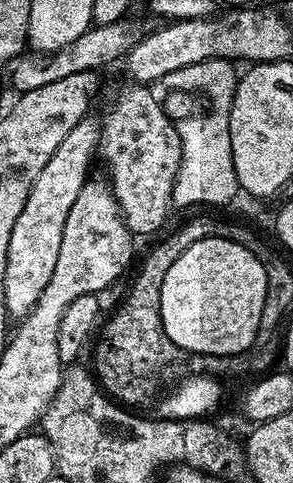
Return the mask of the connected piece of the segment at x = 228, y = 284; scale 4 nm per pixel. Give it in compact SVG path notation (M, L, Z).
M210 236L189 246L173 266L161 286L161 318L165 334L177 342L188 354L204 356L236 356L255 343L257 325L261 322L263 308L263 264L247 252L245 246Z

